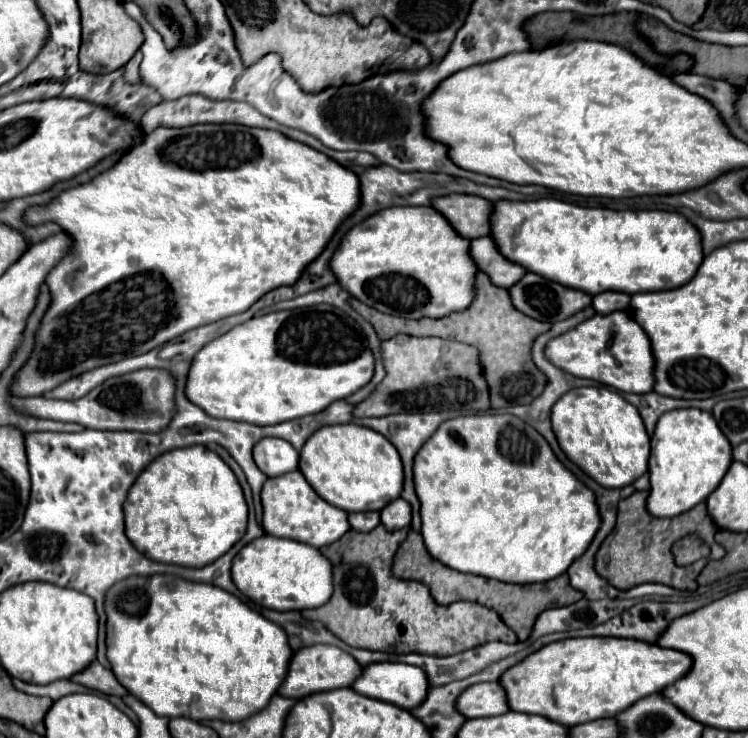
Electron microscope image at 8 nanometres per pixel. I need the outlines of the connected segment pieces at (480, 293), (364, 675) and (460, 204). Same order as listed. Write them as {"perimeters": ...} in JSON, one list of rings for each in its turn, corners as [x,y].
{"perimeters":[[[[480,273],[476,279],[476,301],[460,313],[452,313],[442,319],[402,319],[402,317],[390,317],[384,315],[366,303],[360,303],[358,299],[350,301],[352,307],[366,319],[372,321],[376,327],[380,339],[390,339],[398,333],[406,335],[418,335],[418,337],[444,337],[444,339],[456,339],[462,343],[470,343],[472,347],[480,349],[482,353],[482,365],[486,371],[488,387],[492,393],[492,409],[510,407],[510,405],[526,405],[532,403],[546,387],[548,379],[546,375],[534,365],[532,361],[532,343],[538,335],[546,333],[552,325],[536,321],[524,313],[520,313],[510,299],[508,289],[496,287],[488,275]]],[[[372,663],[362,667],[360,677],[352,685],[360,695],[380,699],[402,709],[412,709],[424,701],[428,681],[422,669],[406,663]]],[[[448,195],[436,197],[432,203],[440,209],[452,227],[466,239],[490,235],[490,217],[494,203],[478,195]]]]}

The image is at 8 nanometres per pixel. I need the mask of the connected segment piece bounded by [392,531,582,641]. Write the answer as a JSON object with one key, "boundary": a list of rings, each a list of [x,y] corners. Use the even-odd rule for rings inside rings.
{"boundary":[[[410,531],[408,539],[398,549],[392,573],[396,577],[400,577],[400,579],[416,579],[416,581],[426,583],[430,587],[430,591],[432,591],[432,597],[440,605],[450,605],[450,603],[456,603],[456,601],[474,601],[474,603],[480,603],[480,605],[496,611],[502,617],[502,621],[518,635],[520,641],[524,641],[530,635],[536,617],[544,609],[572,605],[578,599],[582,599],[582,593],[570,585],[566,573],[552,579],[552,581],[548,581],[548,583],[514,585],[514,583],[500,583],[496,579],[486,579],[486,577],[480,577],[480,575],[454,571],[454,569],[450,569],[450,567],[446,567],[440,561],[430,557],[430,553],[424,547],[422,535],[416,533],[416,531]]]}

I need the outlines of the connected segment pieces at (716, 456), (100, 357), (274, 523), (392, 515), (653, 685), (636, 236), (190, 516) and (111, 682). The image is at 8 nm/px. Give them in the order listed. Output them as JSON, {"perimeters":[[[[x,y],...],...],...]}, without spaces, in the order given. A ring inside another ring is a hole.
{"perimeters":[[[[674,409],[664,413],[656,423],[650,445],[650,491],[646,509],[652,517],[676,517],[706,501],[732,463],[728,439],[720,433],[716,421],[712,421],[712,413],[700,409]]],[[[192,125],[192,127],[184,127],[184,129],[156,129],[156,131],[152,131],[150,135],[144,137],[144,143],[142,143],[142,145],[130,149],[112,169],[108,169],[108,171],[104,171],[102,175],[94,177],[94,179],[92,179],[90,183],[86,183],[86,185],[80,185],[80,187],[68,189],[68,191],[62,191],[50,205],[40,207],[40,209],[30,209],[30,211],[28,211],[28,213],[32,213],[32,217],[26,217],[26,219],[30,219],[30,223],[54,221],[54,223],[58,223],[66,233],[72,233],[76,245],[72,245],[72,253],[70,253],[64,261],[60,261],[60,265],[56,265],[56,269],[52,269],[52,273],[48,275],[48,281],[46,281],[46,283],[48,283],[48,287],[50,287],[50,293],[52,293],[52,301],[54,301],[54,303],[50,305],[50,309],[48,309],[48,313],[46,313],[46,317],[44,317],[44,321],[42,321],[42,327],[40,327],[40,331],[38,331],[38,341],[36,341],[36,347],[34,347],[34,357],[32,357],[32,361],[26,363],[26,367],[16,375],[16,383],[12,385],[12,393],[14,393],[16,397],[44,395],[44,393],[52,391],[54,387],[58,387],[60,383],[64,383],[64,381],[68,381],[68,379],[72,379],[72,377],[78,377],[80,373],[86,373],[86,371],[90,371],[90,369],[94,369],[94,367],[102,367],[102,365],[116,363],[116,361],[126,359],[126,357],[134,357],[134,355],[148,353],[148,351],[152,351],[154,347],[160,347],[160,345],[164,345],[166,341],[170,341],[170,339],[174,339],[174,337],[178,337],[178,335],[182,335],[182,333],[186,333],[186,331],[190,331],[190,329],[194,329],[194,327],[202,327],[202,325],[214,323],[214,321],[224,319],[224,317],[228,317],[228,315],[244,313],[248,307],[252,307],[252,305],[254,305],[262,295],[266,295],[268,291],[278,289],[278,287],[284,287],[284,285],[294,285],[294,283],[302,277],[304,269],[326,249],[328,241],[330,241],[332,235],[338,231],[338,227],[340,227],[358,207],[360,207],[360,179],[358,179],[358,175],[356,175],[354,171],[342,167],[342,165],[336,163],[334,159],[326,157],[324,153],[318,153],[316,149],[312,149],[312,147],[308,147],[308,145],[304,145],[304,143],[298,143],[298,141],[292,141],[292,139],[284,137],[284,135],[278,133],[278,131],[254,129],[254,127],[244,127],[244,125]],[[120,281],[122,281],[122,285],[126,283],[126,287],[128,287],[128,283],[130,283],[130,293],[128,293],[128,289],[126,289],[126,293],[112,293],[112,291],[108,293],[108,289],[112,289],[112,285],[118,285]]],[[[300,471],[270,477],[262,487],[262,507],[264,507],[262,527],[268,535],[304,541],[312,547],[330,545],[350,529],[348,513],[318,497],[318,493],[308,485]]],[[[396,499],[380,511],[380,523],[388,531],[396,531],[410,525],[410,505],[404,499]]],[[[576,637],[554,641],[544,645],[540,651],[528,655],[520,663],[506,669],[500,677],[500,685],[506,691],[508,707],[520,713],[542,715],[550,721],[556,719],[602,719],[614,717],[616,713],[628,709],[640,697],[660,693],[660,689],[676,683],[692,667],[692,659],[674,649],[664,649],[636,639],[616,639],[616,637]]],[[[540,199],[540,201],[498,201],[496,203],[496,217],[492,219],[492,237],[496,237],[496,243],[500,245],[500,253],[508,257],[510,261],[516,261],[520,265],[526,265],[528,271],[540,273],[542,277],[552,277],[552,281],[560,281],[562,285],[572,285],[574,289],[580,289],[588,295],[604,293],[604,291],[622,291],[622,293],[644,293],[644,291],[668,291],[668,289],[678,289],[686,285],[694,273],[698,271],[704,253],[702,253],[702,237],[698,229],[680,213],[670,213],[670,211],[614,211],[614,209],[604,209],[604,207],[576,207],[558,199]]],[[[204,445],[162,453],[134,481],[124,503],[126,535],[148,559],[204,567],[222,557],[244,533],[248,507],[232,469]]],[[[92,661],[92,665],[88,665],[88,669],[72,675],[72,681],[82,683],[90,689],[96,689],[100,693],[108,693],[108,695],[118,695],[124,697],[128,691],[116,681],[114,673],[110,669],[104,669],[98,661]]]]}

